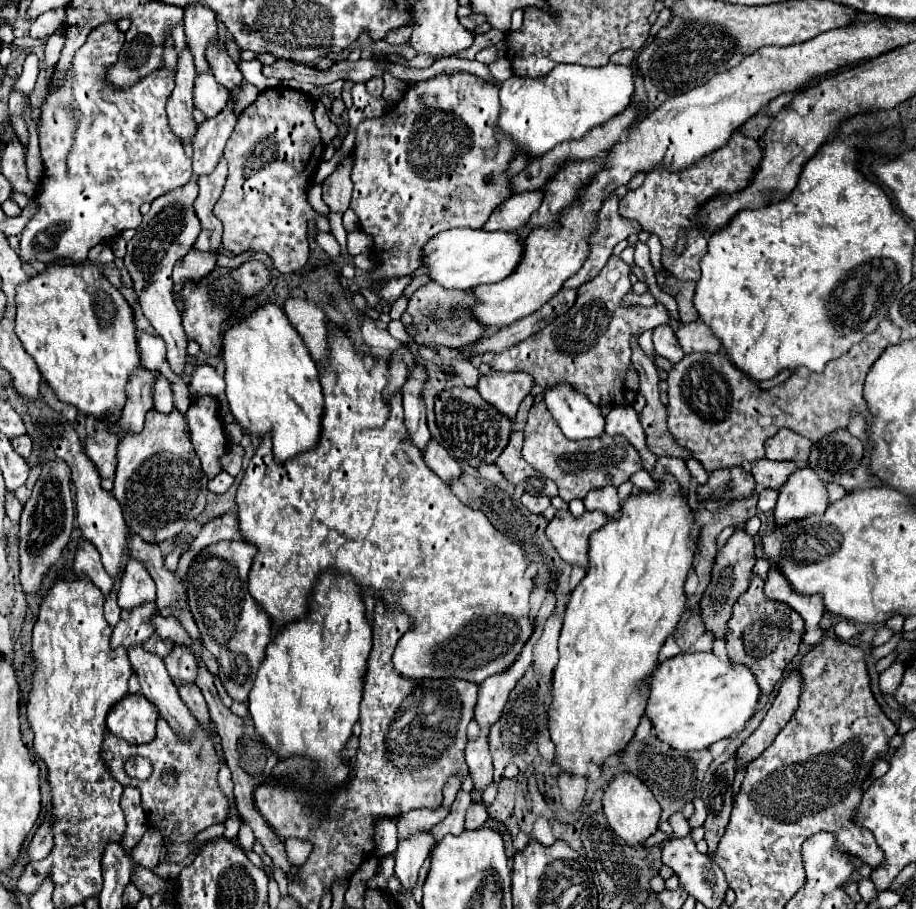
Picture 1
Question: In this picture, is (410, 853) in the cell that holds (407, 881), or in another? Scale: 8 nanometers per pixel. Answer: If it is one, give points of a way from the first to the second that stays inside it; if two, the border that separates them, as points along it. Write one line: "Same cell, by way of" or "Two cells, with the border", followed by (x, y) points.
Same cell, by way of (406, 881)

